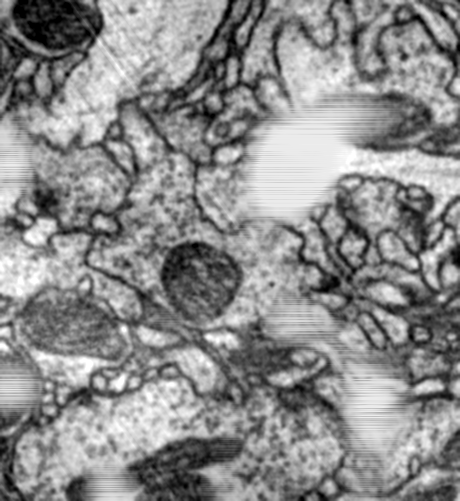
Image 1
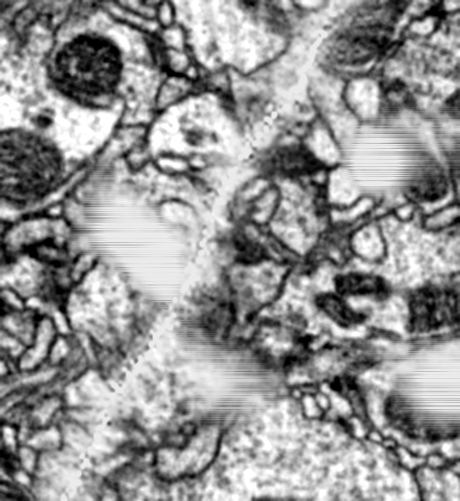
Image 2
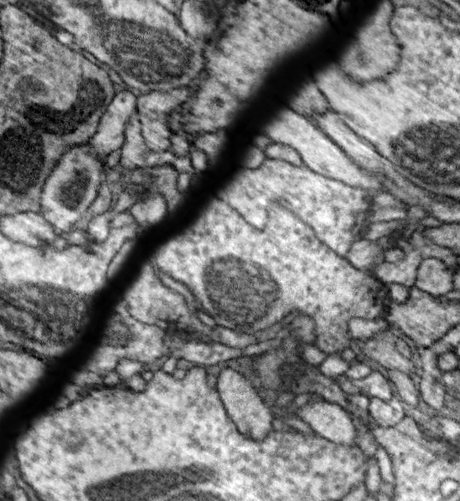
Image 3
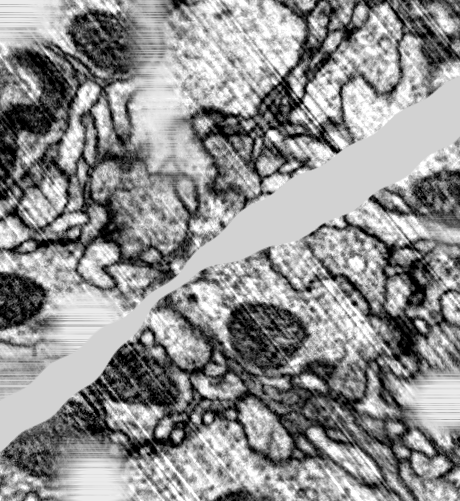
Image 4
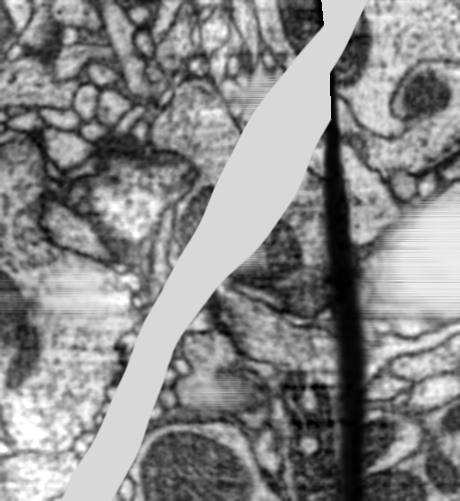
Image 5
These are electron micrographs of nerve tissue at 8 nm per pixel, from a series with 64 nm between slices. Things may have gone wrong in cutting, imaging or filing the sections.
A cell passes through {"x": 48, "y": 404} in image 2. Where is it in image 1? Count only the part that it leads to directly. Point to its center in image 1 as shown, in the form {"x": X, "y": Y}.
{"x": 352, "y": 335}

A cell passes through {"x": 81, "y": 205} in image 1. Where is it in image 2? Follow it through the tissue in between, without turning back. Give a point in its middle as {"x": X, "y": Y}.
{"x": 295, "y": 225}

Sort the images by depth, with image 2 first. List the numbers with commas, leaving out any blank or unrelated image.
2, 5, 3, 4, 1

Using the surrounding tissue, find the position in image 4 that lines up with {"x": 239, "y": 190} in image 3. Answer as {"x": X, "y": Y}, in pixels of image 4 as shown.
{"x": 285, "y": 253}

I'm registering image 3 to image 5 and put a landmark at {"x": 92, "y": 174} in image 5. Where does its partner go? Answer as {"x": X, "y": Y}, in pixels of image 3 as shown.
{"x": 306, "y": 398}

